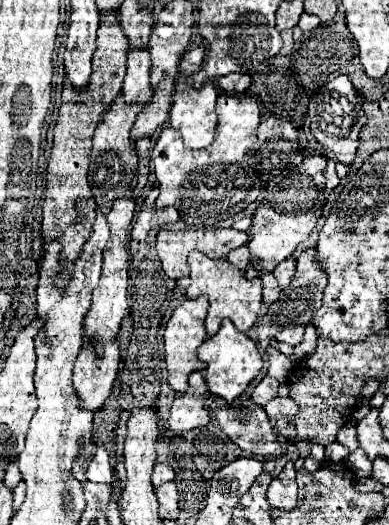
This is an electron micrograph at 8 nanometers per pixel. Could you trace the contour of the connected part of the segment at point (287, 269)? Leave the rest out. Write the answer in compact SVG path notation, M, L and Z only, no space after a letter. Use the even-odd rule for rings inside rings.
M288 257L286 261L282 261L282 263L272 271L272 275L276 277L276 281L278 281L278 285L280 285L282 289L288 287L288 283L290 283L290 279L292 279L292 275L294 275L294 269L296 269L296 263L294 263L292 257Z

